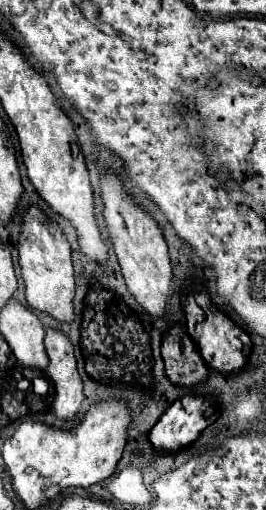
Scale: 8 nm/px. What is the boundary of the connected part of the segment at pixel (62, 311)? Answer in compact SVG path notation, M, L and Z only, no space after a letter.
M30 207L24 215L24 225L20 231L20 265L26 285L26 301L32 309L44 311L60 323L74 321L74 267L70 257L70 245L58 225L42 215L38 207Z

